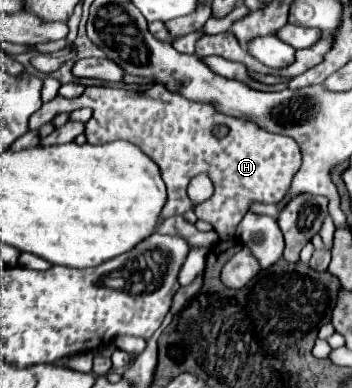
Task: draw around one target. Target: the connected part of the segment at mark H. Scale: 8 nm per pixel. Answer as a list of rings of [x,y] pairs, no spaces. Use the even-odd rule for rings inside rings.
[[[152,84],[142,92],[110,86],[88,86],[82,96],[72,100],[56,96],[54,100],[44,102],[42,108],[32,114],[30,130],[38,130],[60,112],[71,113],[82,106],[90,106],[94,110],[90,122],[86,122],[86,138],[90,144],[126,140],[136,144],[150,160],[158,164],[168,190],[162,218],[184,214],[192,206],[186,194],[188,182],[196,174],[208,174],[214,184],[214,194],[204,204],[194,206],[194,212],[198,220],[212,224],[212,228],[220,234],[220,240],[234,238],[236,226],[248,212],[250,202],[258,200],[264,204],[278,204],[300,166],[300,150],[292,138],[270,134],[258,124],[242,118],[218,114],[214,106],[182,98],[172,90],[166,90],[162,84]],[[216,126],[226,126],[228,134],[216,136]]]

